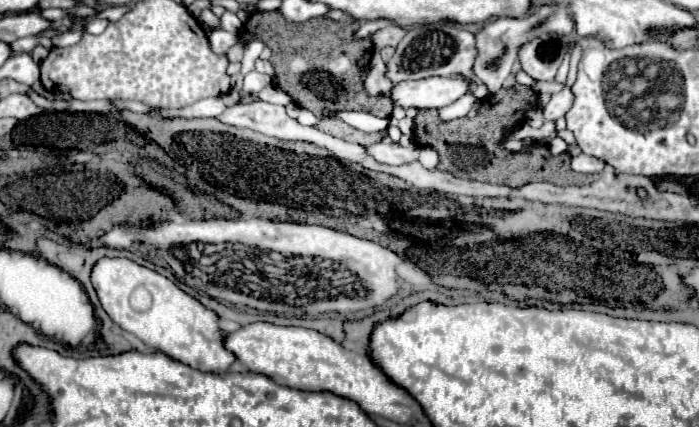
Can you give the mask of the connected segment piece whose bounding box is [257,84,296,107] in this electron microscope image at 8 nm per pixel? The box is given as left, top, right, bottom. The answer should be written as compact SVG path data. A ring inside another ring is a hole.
M270 84L270 91L269 89L264 89L262 92L258 93L257 96L262 101L278 103L284 107L296 104L288 94L274 84Z

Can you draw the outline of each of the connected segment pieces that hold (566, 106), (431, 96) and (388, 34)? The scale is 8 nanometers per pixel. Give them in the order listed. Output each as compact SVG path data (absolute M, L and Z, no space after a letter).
M565 87L563 91L551 95L549 103L543 105L545 121L555 121L559 117L565 117L565 113L571 109L571 99L573 99L573 95L571 95L569 87Z
M427 77L419 81L401 81L391 89L393 105L403 109L441 109L469 91L467 83L453 77Z
M389 25L389 27L385 27L385 29L381 29L373 35L373 43L375 43L377 49L381 49L385 45L397 47L399 41L405 37L405 33L407 33L407 29L399 27L399 25Z

